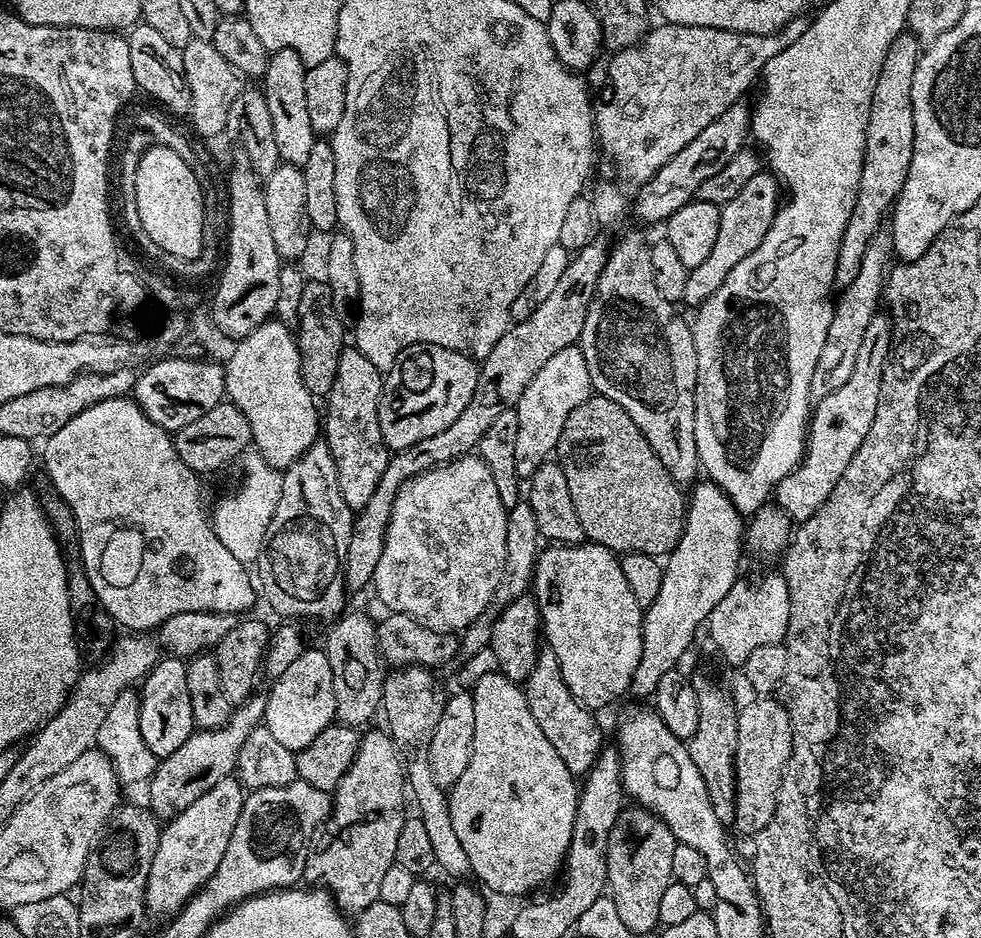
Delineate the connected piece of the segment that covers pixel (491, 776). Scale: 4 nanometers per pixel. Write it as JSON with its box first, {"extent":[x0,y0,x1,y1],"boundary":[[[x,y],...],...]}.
{"extent":[448,671,578,896],"boundary":[[[491,671],[482,673],[477,678],[476,685],[471,685],[470,688],[474,702],[474,742],[472,743],[470,762],[466,766],[462,778],[458,778],[458,782],[452,785],[450,789],[448,798],[450,822],[454,822],[454,831],[458,833],[458,842],[462,842],[462,850],[466,850],[466,858],[470,858],[472,876],[475,879],[480,879],[481,882],[479,881],[479,883],[489,893],[492,891],[501,892],[504,896],[520,896],[523,892],[532,892],[535,888],[542,887],[556,871],[558,873],[561,871],[570,846],[571,831],[574,830],[578,784],[572,772],[566,770],[566,762],[562,762],[562,758],[558,758],[558,750],[554,750],[554,746],[550,746],[546,734],[542,734],[542,726],[538,726],[538,722],[534,722],[534,714],[530,714],[530,706],[526,702],[523,687],[517,681],[503,676],[500,671]]]}

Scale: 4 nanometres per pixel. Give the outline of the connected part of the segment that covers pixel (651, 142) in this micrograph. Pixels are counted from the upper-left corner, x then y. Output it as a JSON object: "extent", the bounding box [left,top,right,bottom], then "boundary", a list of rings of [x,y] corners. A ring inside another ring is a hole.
{"extent":[594,22,801,186],"boundary":[[[660,22],[657,28],[649,27],[644,37],[637,44],[627,46],[611,53],[612,61],[608,64],[608,93],[604,101],[594,108],[594,127],[598,148],[612,159],[616,172],[632,186],[645,184],[649,178],[682,146],[690,146],[718,114],[722,114],[731,104],[737,103],[740,96],[752,83],[757,83],[763,73],[766,62],[786,50],[791,42],[800,37],[801,27],[790,23],[770,35],[746,34],[732,32],[710,26],[686,26],[685,24],[669,24]]]}

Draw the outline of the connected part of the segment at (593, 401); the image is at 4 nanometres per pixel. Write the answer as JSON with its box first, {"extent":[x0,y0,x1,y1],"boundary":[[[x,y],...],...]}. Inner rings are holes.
{"extent":[555,394,685,558],"boundary":[[[599,394],[582,402],[582,406],[575,408],[570,418],[566,418],[555,455],[566,474],[566,487],[570,489],[578,522],[582,522],[582,530],[591,543],[606,546],[617,554],[637,552],[657,558],[667,557],[674,550],[684,532],[685,493],[684,496],[680,493],[683,492],[681,485],[672,481],[666,466],[658,462],[650,442],[646,442],[642,430],[638,430],[634,418],[630,418],[622,406]]]}

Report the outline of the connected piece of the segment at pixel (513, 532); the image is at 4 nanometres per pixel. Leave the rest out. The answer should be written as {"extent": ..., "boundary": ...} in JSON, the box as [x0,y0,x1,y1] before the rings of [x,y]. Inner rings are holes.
{"extent":[458,502,542,656],"boundary":[[[526,502],[515,504],[513,508],[508,509],[508,521],[506,522],[506,562],[504,563],[504,573],[498,582],[498,586],[494,590],[492,600],[486,606],[486,610],[482,614],[478,614],[478,618],[474,618],[474,622],[470,622],[467,628],[463,629],[462,635],[458,640],[458,652],[463,656],[476,656],[480,651],[487,649],[492,643],[492,631],[494,630],[494,622],[502,614],[502,610],[506,610],[506,606],[510,606],[510,602],[514,602],[518,598],[522,598],[533,587],[534,573],[536,570],[536,558],[542,551],[542,537],[538,530],[538,521],[534,518],[534,510],[530,510],[530,506]]]}

